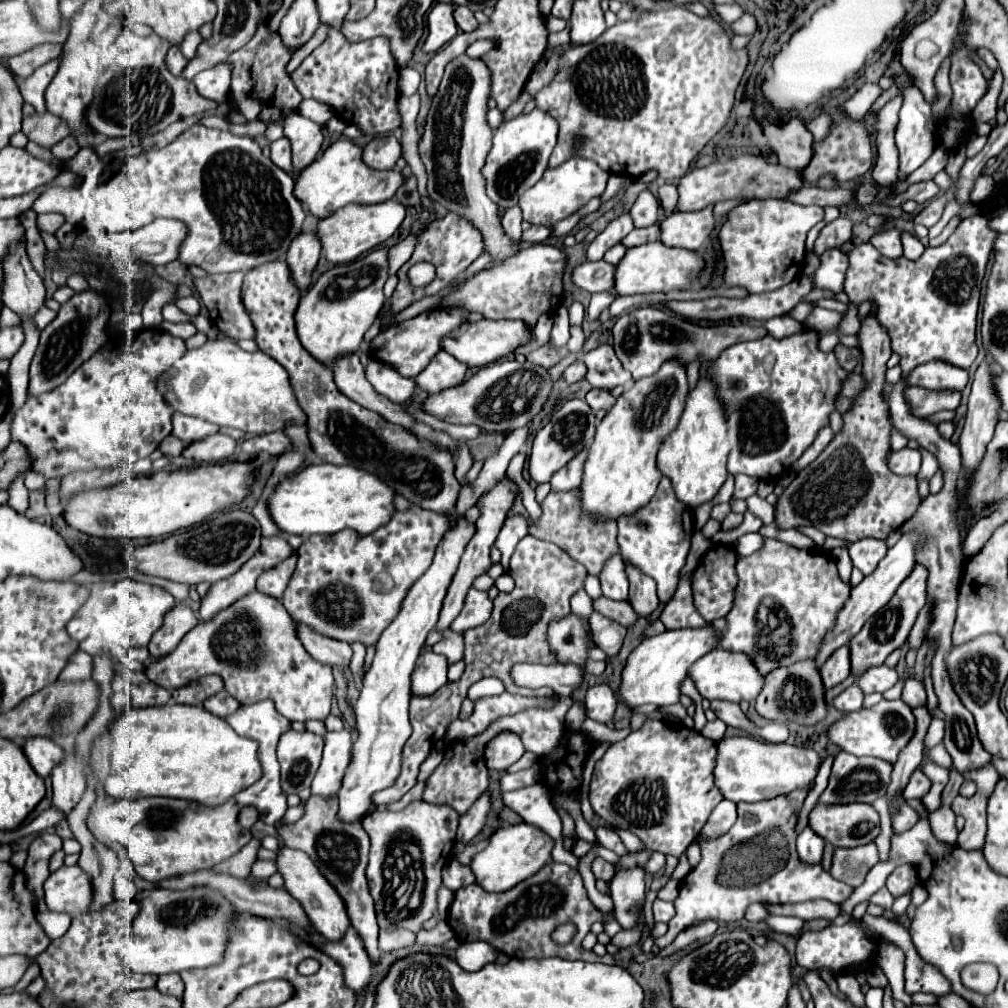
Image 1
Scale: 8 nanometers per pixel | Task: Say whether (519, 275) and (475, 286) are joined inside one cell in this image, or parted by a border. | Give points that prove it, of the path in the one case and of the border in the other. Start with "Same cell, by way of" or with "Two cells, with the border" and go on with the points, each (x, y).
Same cell, by way of (482, 278)

